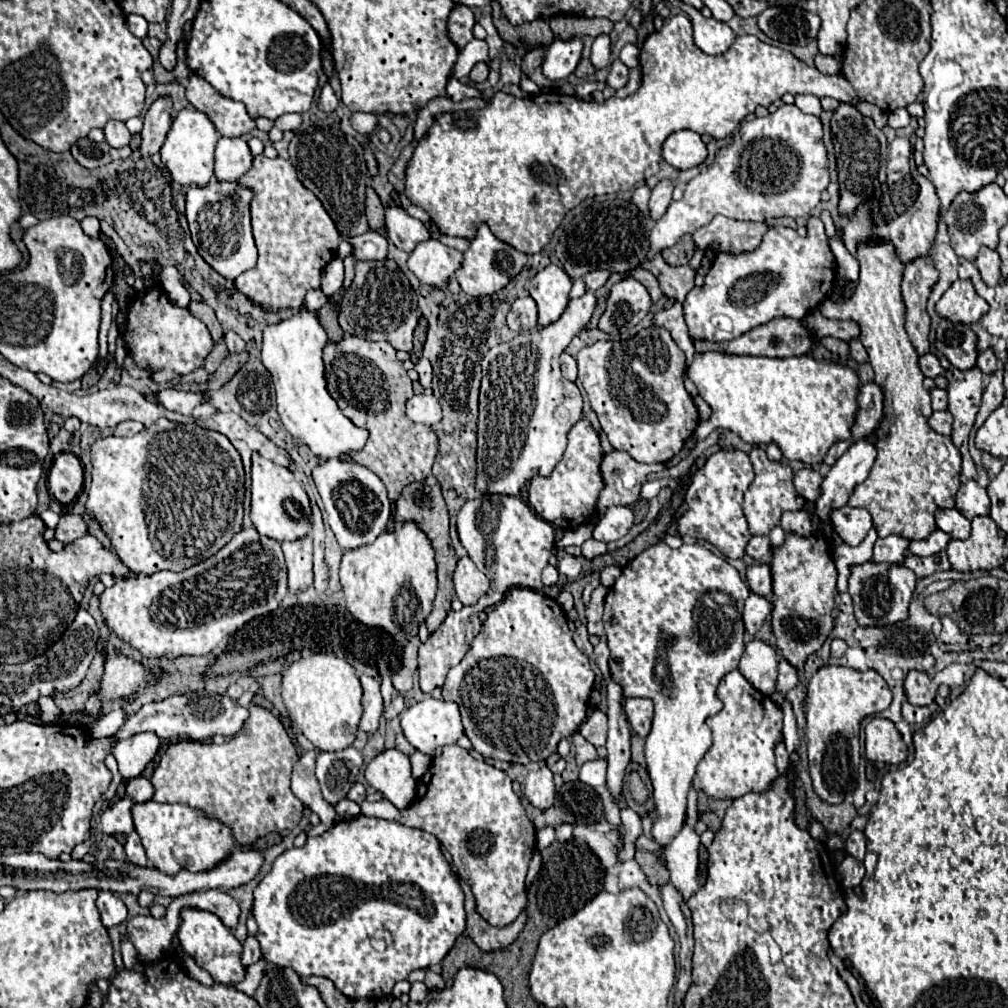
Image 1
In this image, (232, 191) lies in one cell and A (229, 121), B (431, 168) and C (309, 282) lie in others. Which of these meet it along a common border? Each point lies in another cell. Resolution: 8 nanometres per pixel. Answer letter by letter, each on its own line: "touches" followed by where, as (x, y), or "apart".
A: apart
B: apart
C: touches (251, 229)

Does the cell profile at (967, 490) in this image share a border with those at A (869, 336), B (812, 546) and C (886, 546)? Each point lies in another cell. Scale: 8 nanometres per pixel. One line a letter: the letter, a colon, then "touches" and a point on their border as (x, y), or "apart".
A: touches (956, 493)
B: apart
C: apart

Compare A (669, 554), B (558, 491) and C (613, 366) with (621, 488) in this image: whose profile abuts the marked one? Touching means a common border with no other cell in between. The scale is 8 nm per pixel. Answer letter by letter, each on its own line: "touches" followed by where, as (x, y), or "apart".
A: apart
B: touches (603, 484)
C: touches (637, 460)

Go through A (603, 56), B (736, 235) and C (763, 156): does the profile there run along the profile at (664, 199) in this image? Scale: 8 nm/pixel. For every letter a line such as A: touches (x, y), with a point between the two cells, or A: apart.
A: apart
B: apart
C: touches (664, 211)

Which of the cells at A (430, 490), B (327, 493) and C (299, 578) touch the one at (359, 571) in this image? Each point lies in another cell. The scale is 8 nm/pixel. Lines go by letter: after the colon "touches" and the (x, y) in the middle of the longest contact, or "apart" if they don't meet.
A: touches (433, 557)
B: touches (370, 543)
C: apart

